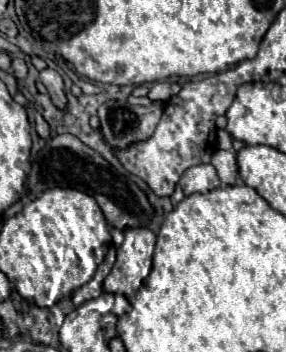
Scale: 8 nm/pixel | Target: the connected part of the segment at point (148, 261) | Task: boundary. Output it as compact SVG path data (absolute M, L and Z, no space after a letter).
M126 229L124 243L118 247L116 263L104 279L104 291L132 297L152 269L152 251L156 235L146 229Z

